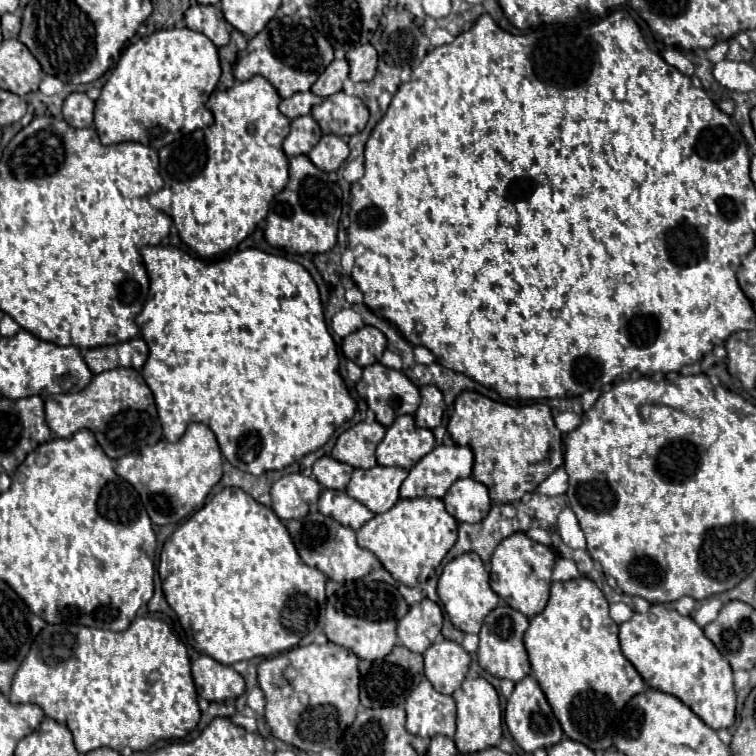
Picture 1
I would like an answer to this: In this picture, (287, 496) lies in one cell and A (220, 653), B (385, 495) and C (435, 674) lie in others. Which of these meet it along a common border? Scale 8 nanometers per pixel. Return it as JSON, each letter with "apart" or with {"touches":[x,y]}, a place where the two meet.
{"A":{"touches":[276,515]},"B":"apart","C":"apart"}

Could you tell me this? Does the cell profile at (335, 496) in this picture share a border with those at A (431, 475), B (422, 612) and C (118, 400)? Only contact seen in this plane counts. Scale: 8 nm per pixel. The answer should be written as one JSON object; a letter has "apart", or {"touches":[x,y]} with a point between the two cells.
{"A":"apart","B":"apart","C":"apart"}

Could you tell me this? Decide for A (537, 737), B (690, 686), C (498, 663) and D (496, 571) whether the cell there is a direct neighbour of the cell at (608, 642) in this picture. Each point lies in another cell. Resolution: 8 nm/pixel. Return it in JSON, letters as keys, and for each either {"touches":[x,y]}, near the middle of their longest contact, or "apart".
{"A":{"touches":[549,704]},"B":{"touches":[635,668]},"C":{"touches":[525,647]},"D":{"touches":[546,603]}}

